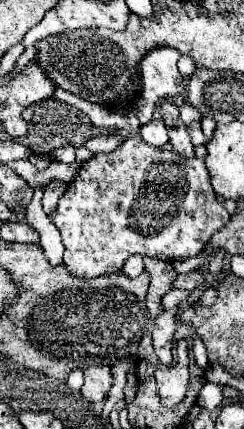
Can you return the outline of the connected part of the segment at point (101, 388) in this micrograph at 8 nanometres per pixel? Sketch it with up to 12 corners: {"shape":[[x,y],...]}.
{"shape":[[107,366],[85,370],[81,394],[89,402],[107,398],[113,380]]}

